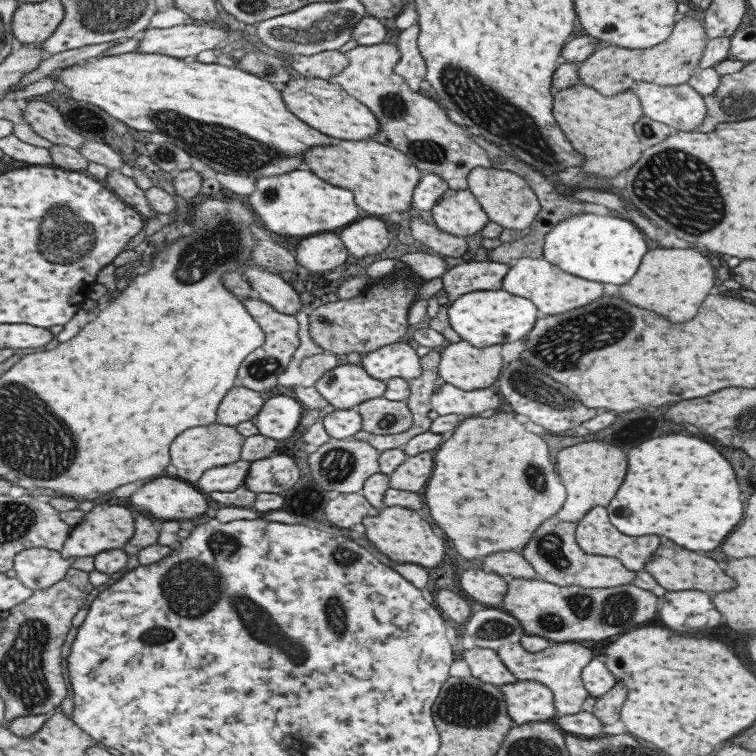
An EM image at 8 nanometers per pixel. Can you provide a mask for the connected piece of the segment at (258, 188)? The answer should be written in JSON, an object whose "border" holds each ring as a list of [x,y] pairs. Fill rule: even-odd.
{"border":[[[293,170],[279,176],[259,176],[255,180],[254,190],[247,195],[247,202],[268,233],[289,236],[309,236],[335,230],[337,226],[350,225],[359,216],[349,190],[329,186],[311,172],[303,170]]]}

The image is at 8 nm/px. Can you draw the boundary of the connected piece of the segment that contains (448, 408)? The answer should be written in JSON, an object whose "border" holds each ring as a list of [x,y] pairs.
{"border":[[[443,383],[431,394],[429,404],[431,410],[441,416],[488,415],[497,410],[498,396],[490,387],[464,391],[449,383]]]}

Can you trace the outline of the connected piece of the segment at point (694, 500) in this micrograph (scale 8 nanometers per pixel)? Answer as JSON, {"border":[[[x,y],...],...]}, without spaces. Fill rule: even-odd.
{"border":[[[669,434],[641,442],[627,454],[627,474],[607,504],[609,522],[627,536],[657,534],[687,550],[713,550],[743,516],[731,464],[695,436]]]}

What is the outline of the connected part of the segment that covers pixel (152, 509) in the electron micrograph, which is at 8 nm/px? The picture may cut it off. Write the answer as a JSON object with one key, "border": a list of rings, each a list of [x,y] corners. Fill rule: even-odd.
{"border":[[[157,478],[143,484],[131,494],[131,504],[139,506],[153,518],[185,520],[195,518],[207,510],[207,500],[187,482],[173,478]]]}

